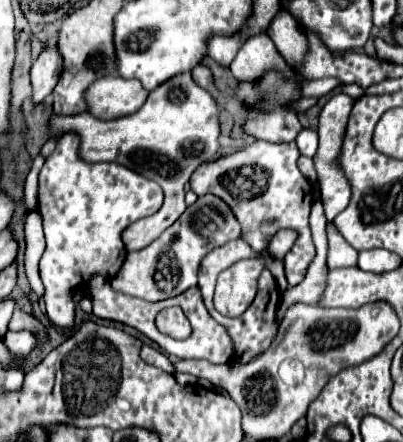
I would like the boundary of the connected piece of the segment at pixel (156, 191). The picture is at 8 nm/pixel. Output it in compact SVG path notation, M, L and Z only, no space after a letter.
M64 134L52 156L40 170L38 212L44 220L46 250L40 260L46 314L54 326L74 326L72 290L88 284L92 276L112 280L118 274L126 250L120 240L124 228L162 206L164 194L158 184L102 184L108 182L108 164L84 164L78 158L78 136Z

